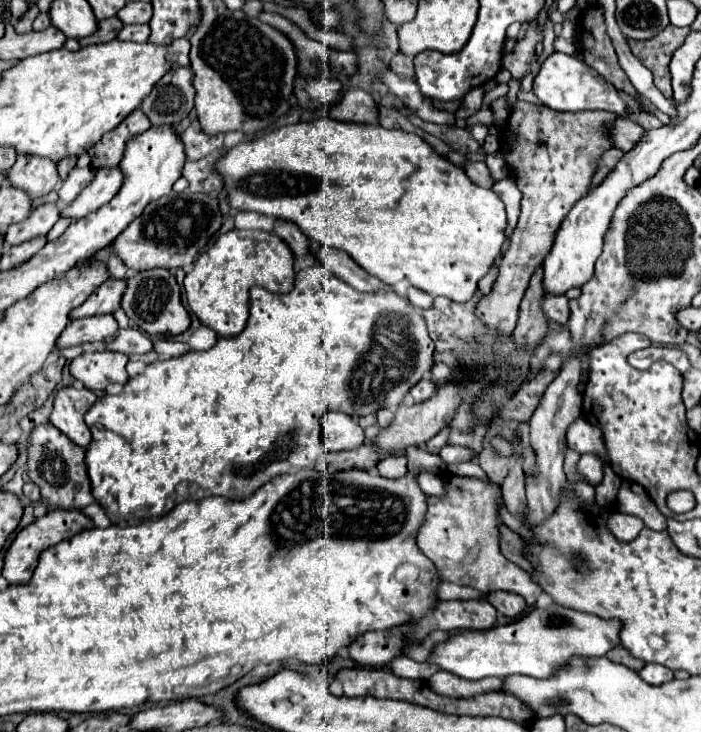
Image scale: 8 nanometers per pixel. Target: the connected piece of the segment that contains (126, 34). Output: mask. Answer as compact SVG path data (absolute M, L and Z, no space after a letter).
M132 24L132 26L124 26L118 32L118 40L132 40L132 42L146 42L150 36L150 28L148 24Z

